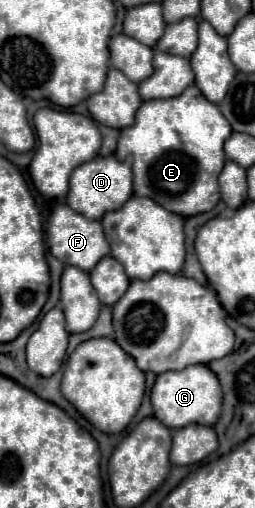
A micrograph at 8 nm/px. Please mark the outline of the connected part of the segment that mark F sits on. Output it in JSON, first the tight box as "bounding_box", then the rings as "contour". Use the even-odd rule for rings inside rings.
{"bounding_box":[45,204,109,272],"contour":[[[57,204],[55,210],[51,212],[51,218],[47,222],[47,230],[45,230],[45,238],[47,238],[47,246],[49,252],[61,260],[63,264],[69,266],[77,266],[85,272],[89,272],[105,254],[109,254],[109,242],[105,240],[103,234],[103,226],[99,220],[87,220],[83,214],[77,214],[75,210],[71,210],[67,204]]]}

